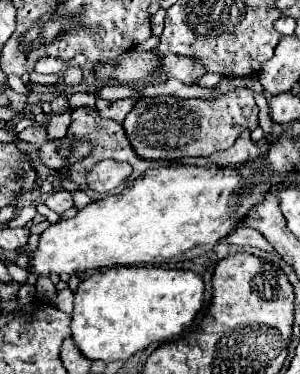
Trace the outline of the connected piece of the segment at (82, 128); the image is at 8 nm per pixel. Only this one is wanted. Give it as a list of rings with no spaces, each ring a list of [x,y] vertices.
[[[78,106],[78,108],[72,108],[70,114],[72,114],[72,122],[70,122],[68,130],[66,130],[66,136],[72,138],[72,140],[88,140],[88,142],[92,144],[92,152],[90,152],[86,158],[82,158],[80,162],[74,162],[74,164],[66,166],[68,178],[70,178],[72,182],[76,182],[76,184],[80,186],[80,190],[88,192],[88,186],[86,186],[86,180],[84,180],[84,178],[86,178],[86,174],[88,174],[100,160],[104,160],[104,158],[112,158],[112,160],[120,160],[120,162],[132,164],[133,171],[129,180],[138,178],[138,176],[140,176],[144,170],[148,170],[148,168],[168,166],[168,162],[144,162],[144,160],[136,158],[136,152],[132,150],[132,146],[130,146],[126,134],[124,134],[122,124],[120,124],[120,122],[114,122],[114,120],[104,120],[104,118],[100,118],[100,116],[96,114],[96,108]]]

